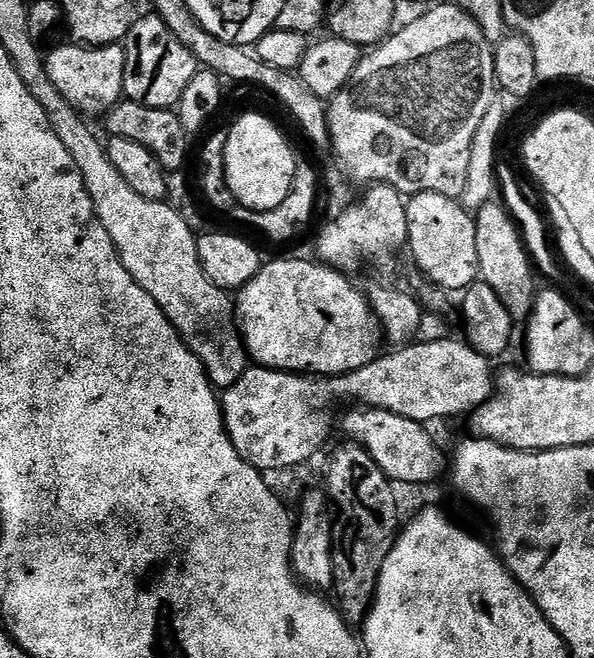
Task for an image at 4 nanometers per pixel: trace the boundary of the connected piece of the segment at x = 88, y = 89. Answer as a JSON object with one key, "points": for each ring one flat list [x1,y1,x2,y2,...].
{"points":[[75,42,67,43,45,55,46,74,50,74,50,82,54,82,58,94,62,94,70,106,77,108,85,117,103,117,121,103,124,96,124,45,103,44,100,48,93,48]]}

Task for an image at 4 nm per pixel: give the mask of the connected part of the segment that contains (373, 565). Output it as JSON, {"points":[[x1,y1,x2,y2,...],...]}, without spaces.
{"points":[[344,442,341,448,333,450,332,457,324,468,322,488,334,509,335,516,332,522,332,583,334,593,336,592,334,603,340,617,346,623,350,626,360,626,372,608,384,553,394,540,394,531,392,532,392,527,396,524,396,516,392,513,396,508,396,500,392,497,394,485,386,474,382,474,382,470,370,458,368,451,355,442]]}

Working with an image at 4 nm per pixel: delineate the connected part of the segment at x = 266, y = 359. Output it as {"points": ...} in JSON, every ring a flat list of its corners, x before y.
{"points":[[272,260,269,264,267,261,260,273,235,293,236,322,245,350,259,367,315,374,320,378,341,376,376,359,382,348,382,336,365,293,354,288,345,273,312,260]]}

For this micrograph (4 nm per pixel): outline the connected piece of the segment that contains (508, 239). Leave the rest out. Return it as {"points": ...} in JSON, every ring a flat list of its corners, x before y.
{"points":[[489,202,475,213,476,237,478,238,478,262,483,283,489,284,502,298,502,306,511,314,513,321,524,322,532,314,536,302,538,285,532,277,534,264,516,226,516,221,508,214,507,208,500,202]]}

